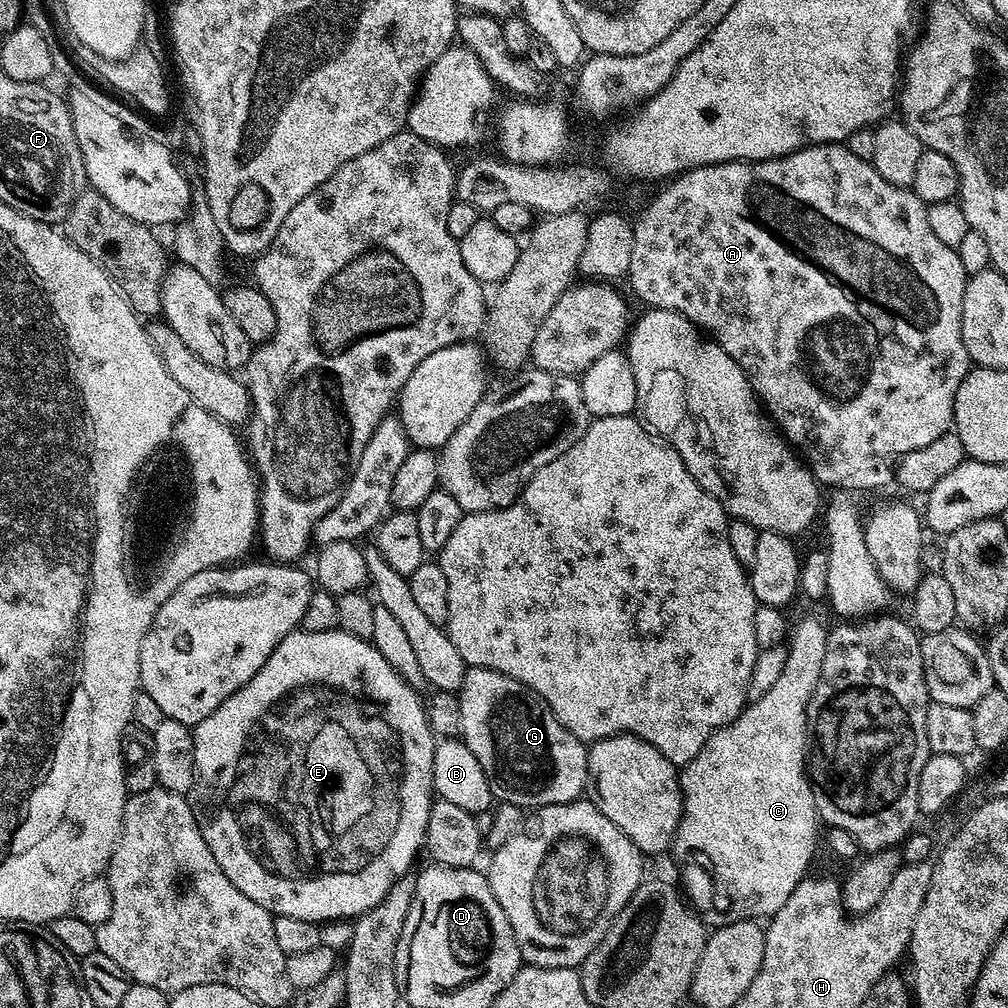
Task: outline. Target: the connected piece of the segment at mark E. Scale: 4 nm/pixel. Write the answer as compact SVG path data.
M339 627L325 632L290 632L266 658L262 670L238 689L233 696L226 698L210 718L195 725L194 766L196 781L190 793L192 813L210 846L210 854L222 866L222 874L246 894L258 906L262 906L273 916L306 918L317 922L340 920L343 916L355 918L366 910L378 906L386 898L386 890L398 882L398 878L413 871L412 863L424 848L426 824L430 822L430 810L434 793L432 775L434 774L434 750L438 740L432 735L428 725L425 701L420 701L421 693L412 688L396 672L390 662L372 645L371 640L363 640Z

